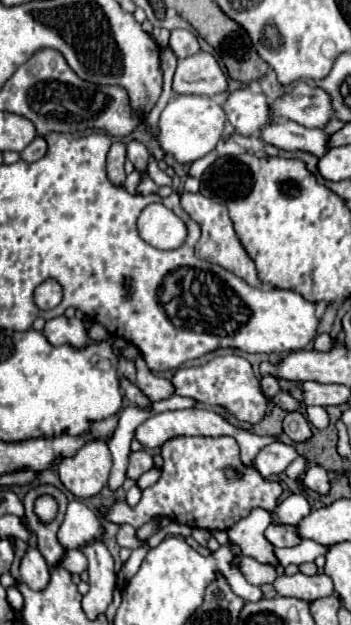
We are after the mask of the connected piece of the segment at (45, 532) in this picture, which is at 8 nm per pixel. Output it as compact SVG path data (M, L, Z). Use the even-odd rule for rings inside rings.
M38 486L38 488L30 490L30 492L26 494L26 498L24 498L28 528L30 528L30 532L36 534L36 538L38 538L38 550L40 550L40 554L46 558L48 564L58 564L60 558L62 558L62 554L64 554L64 548L62 548L62 546L58 544L58 540L56 540L56 530L58 530L58 526L60 526L60 522L62 522L62 518L64 518L66 504L68 504L66 496L64 496L58 488L54 488L54 486ZM44 494L46 494L46 496L52 496L52 498L58 502L58 514L56 514L56 518L54 518L52 522L48 522L48 524L40 522L40 518L38 518L36 512L34 512L34 502L36 502L36 498L40 498L40 496L44 496Z

